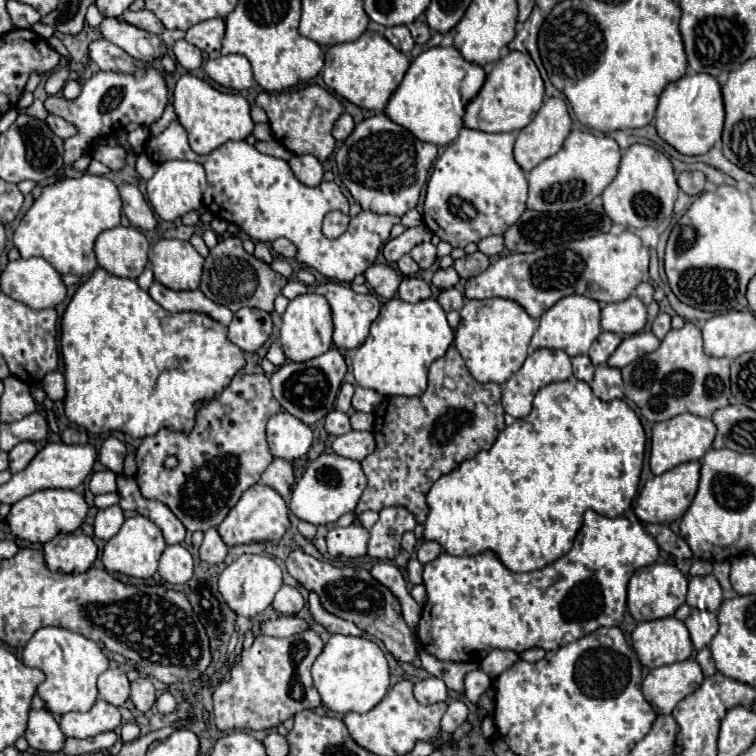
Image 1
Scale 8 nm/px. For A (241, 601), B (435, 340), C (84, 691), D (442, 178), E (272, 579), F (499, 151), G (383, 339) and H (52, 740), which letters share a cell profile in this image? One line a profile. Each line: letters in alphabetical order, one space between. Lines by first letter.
A E
B G
C
D F
H

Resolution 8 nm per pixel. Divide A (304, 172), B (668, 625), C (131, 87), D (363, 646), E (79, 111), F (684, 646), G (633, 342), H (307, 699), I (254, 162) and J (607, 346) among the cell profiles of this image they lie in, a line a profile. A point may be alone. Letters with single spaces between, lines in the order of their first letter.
A
B F
C E
D
G
H
I
J

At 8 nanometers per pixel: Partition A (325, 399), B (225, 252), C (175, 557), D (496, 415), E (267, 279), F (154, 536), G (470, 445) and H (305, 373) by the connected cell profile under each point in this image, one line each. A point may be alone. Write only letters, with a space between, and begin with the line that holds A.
A H
B E
C
D G
F

